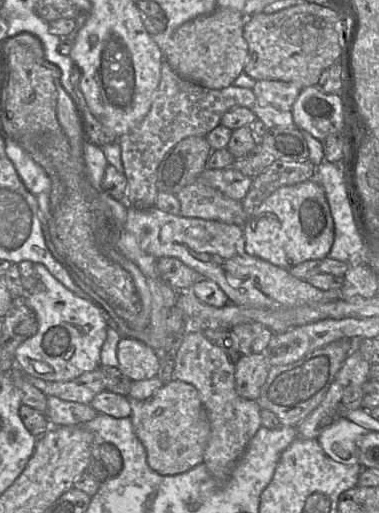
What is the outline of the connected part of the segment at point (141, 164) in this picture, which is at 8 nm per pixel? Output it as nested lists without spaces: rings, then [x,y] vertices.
[[[164,59],[161,64],[161,77],[154,96],[151,109],[146,117],[129,133],[118,137],[121,148],[121,160],[124,175],[127,179],[127,196],[125,203],[137,209],[150,209],[155,207],[157,199],[157,171],[159,164],[166,154],[181,140],[190,136],[206,136],[220,124],[222,115],[236,107],[245,107],[253,112],[265,126],[270,128],[296,127],[291,111],[281,111],[267,104],[260,104],[252,89],[230,85],[222,89],[209,89],[191,81],[181,78]]]

